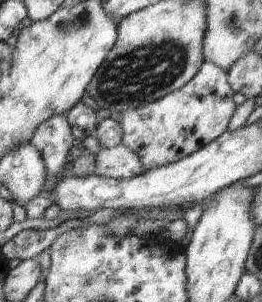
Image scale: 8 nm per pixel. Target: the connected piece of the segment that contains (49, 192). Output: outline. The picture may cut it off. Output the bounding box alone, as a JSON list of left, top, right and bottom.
[26,115,74,218]

